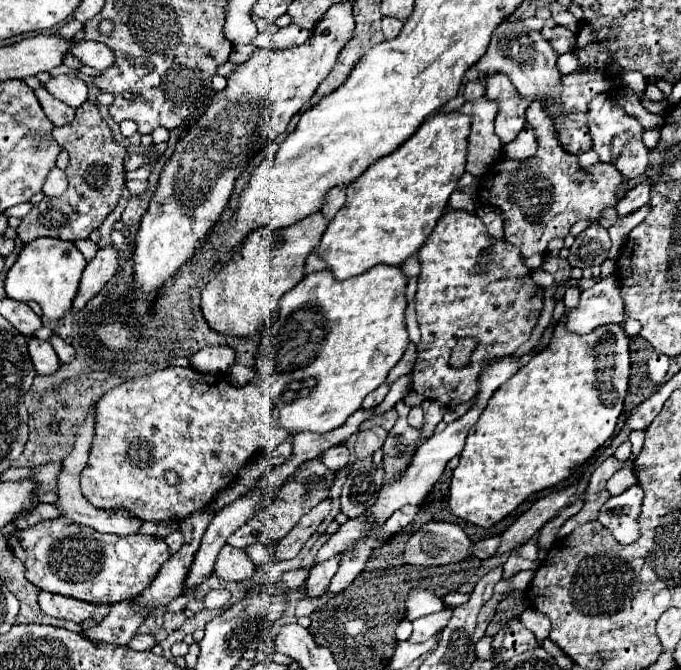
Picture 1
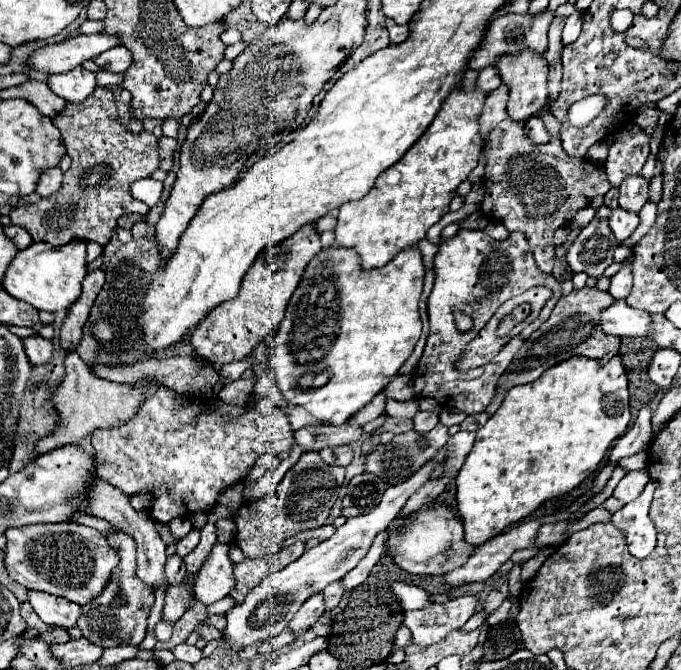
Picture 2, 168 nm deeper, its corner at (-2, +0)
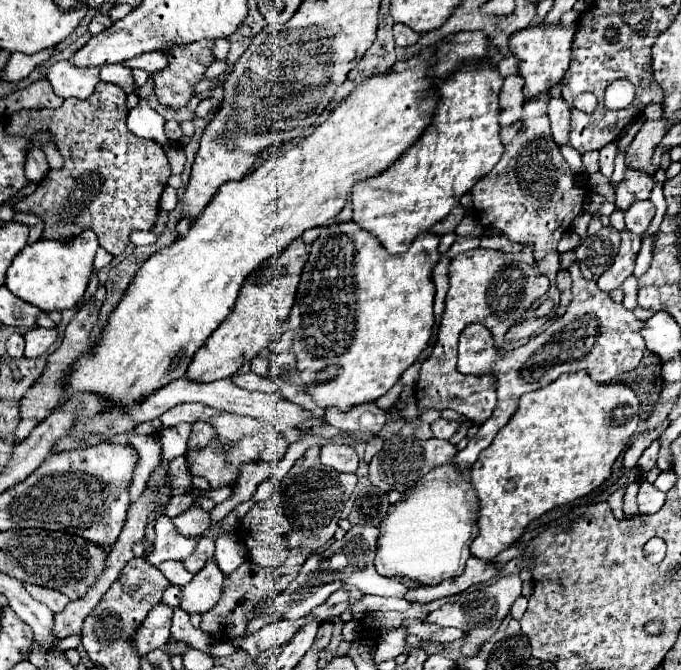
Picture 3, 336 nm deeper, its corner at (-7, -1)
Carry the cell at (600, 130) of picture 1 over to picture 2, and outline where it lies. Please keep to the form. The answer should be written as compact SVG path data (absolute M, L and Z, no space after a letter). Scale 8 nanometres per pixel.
M636 124L630 132L620 132L618 140L610 146L604 172L612 188L620 188L622 180L640 174L650 156L650 138Z

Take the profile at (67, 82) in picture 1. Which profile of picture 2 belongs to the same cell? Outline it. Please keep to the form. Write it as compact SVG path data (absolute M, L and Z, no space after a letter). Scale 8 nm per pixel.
M74 68L64 74L50 74L48 86L66 102L82 102L96 88L96 76L86 68Z

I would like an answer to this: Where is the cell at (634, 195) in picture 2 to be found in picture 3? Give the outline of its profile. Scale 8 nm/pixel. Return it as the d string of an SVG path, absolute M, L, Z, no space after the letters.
M645 199L645 201L635 201L635 203L631 203L631 207L625 211L625 225L627 225L627 229L633 231L635 235L641 235L641 233L647 229L647 225L651 223L653 215L655 215L655 207L653 207L653 203L651 203L649 199Z

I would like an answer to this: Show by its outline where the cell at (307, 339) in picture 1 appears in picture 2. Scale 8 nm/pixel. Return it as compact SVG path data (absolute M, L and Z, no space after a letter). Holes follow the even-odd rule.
M334 242L328 248L322 248L306 266L302 280L296 292L290 298L286 308L286 318L278 330L278 342L270 348L270 364L290 406L304 406L318 422L326 422L332 426L342 426L346 420L366 406L378 392L386 388L386 384L396 376L400 366L412 354L420 332L422 322L418 314L418 302L424 286L424 264L422 254L416 246L402 250L392 262L382 268L364 270L358 262L358 254L354 250L338 246ZM320 372L330 372L330 378L322 386L302 386L304 376L318 376Z

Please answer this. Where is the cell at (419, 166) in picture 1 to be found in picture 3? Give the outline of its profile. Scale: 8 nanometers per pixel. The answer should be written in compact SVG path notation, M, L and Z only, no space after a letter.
M487 63L457 71L449 79L435 84L441 103L435 121L425 135L403 153L383 175L359 183L351 193L353 221L375 235L391 255L405 253L419 233L429 231L437 221L445 219L459 205L463 193L487 175L501 159L503 145L499 141L499 91L503 77Z

